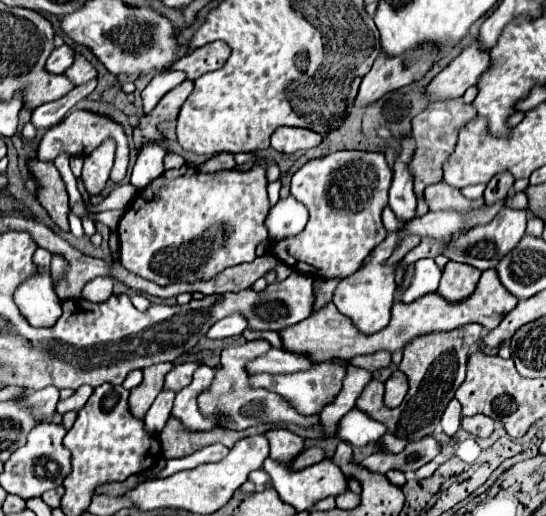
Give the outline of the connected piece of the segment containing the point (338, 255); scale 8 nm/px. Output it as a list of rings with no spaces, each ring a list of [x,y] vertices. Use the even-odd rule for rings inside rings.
[[[345,150],[309,160],[291,178],[291,194],[307,206],[309,222],[297,236],[271,242],[271,254],[313,278],[351,276],[361,268],[367,252],[387,236],[381,212],[387,206],[391,176],[393,172],[381,152]]]

